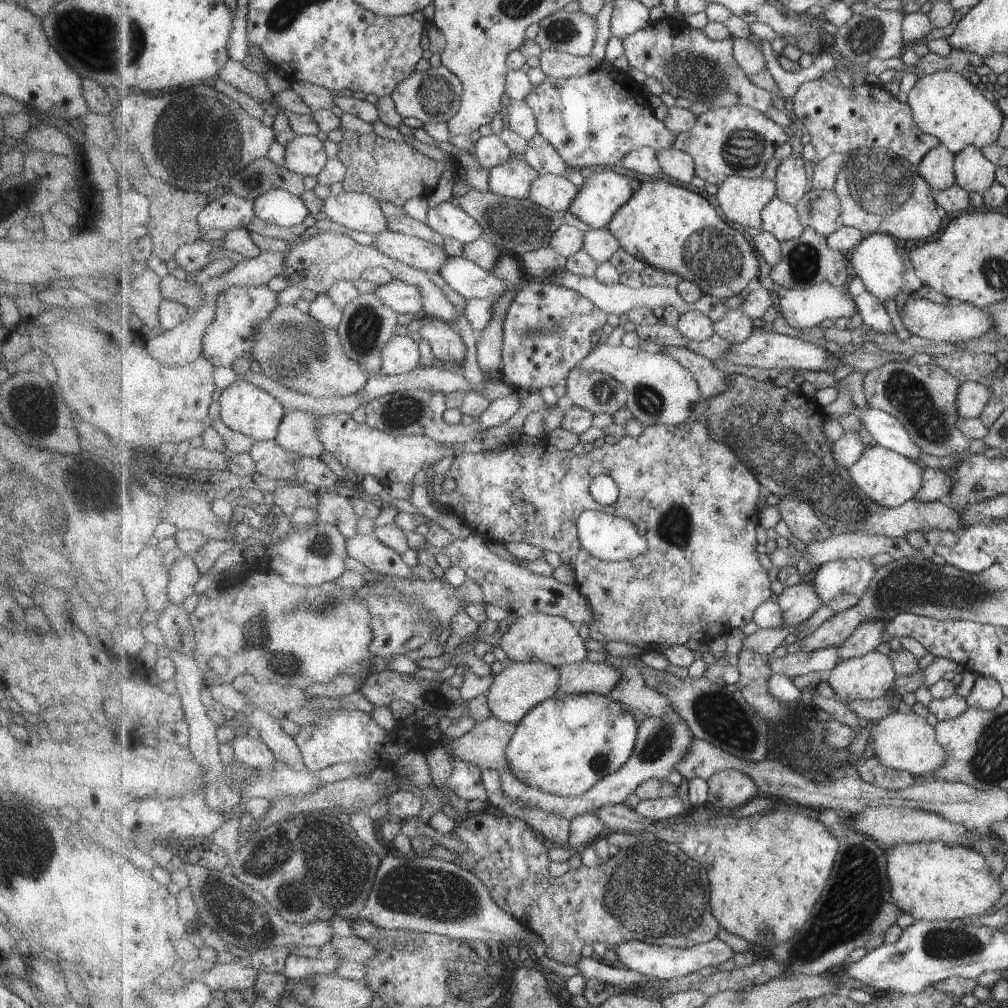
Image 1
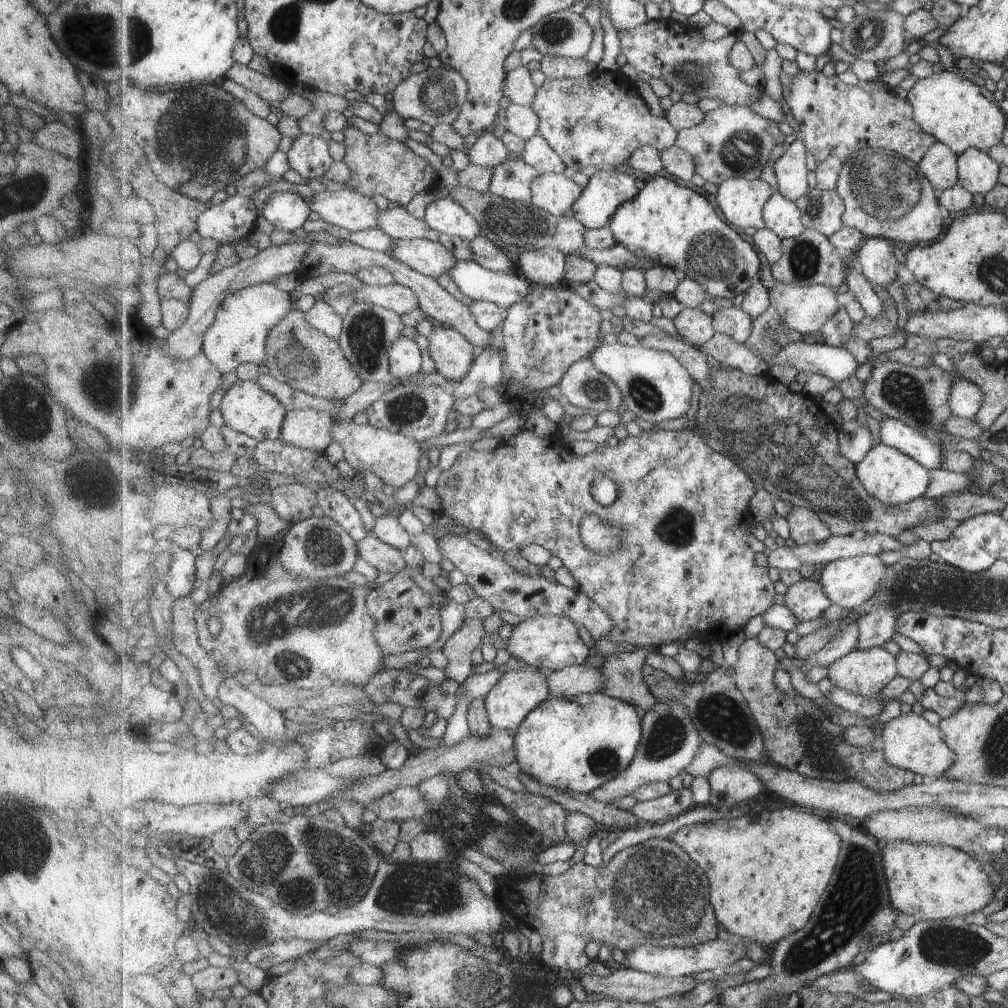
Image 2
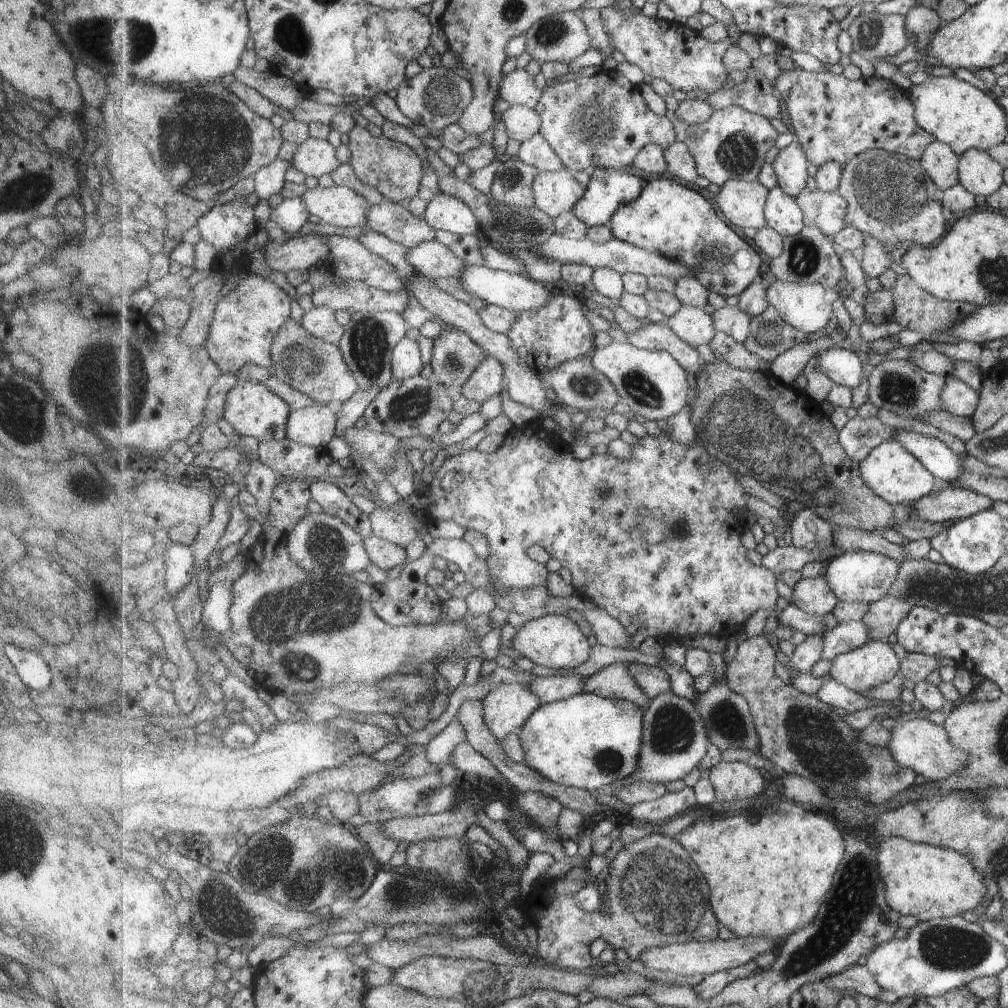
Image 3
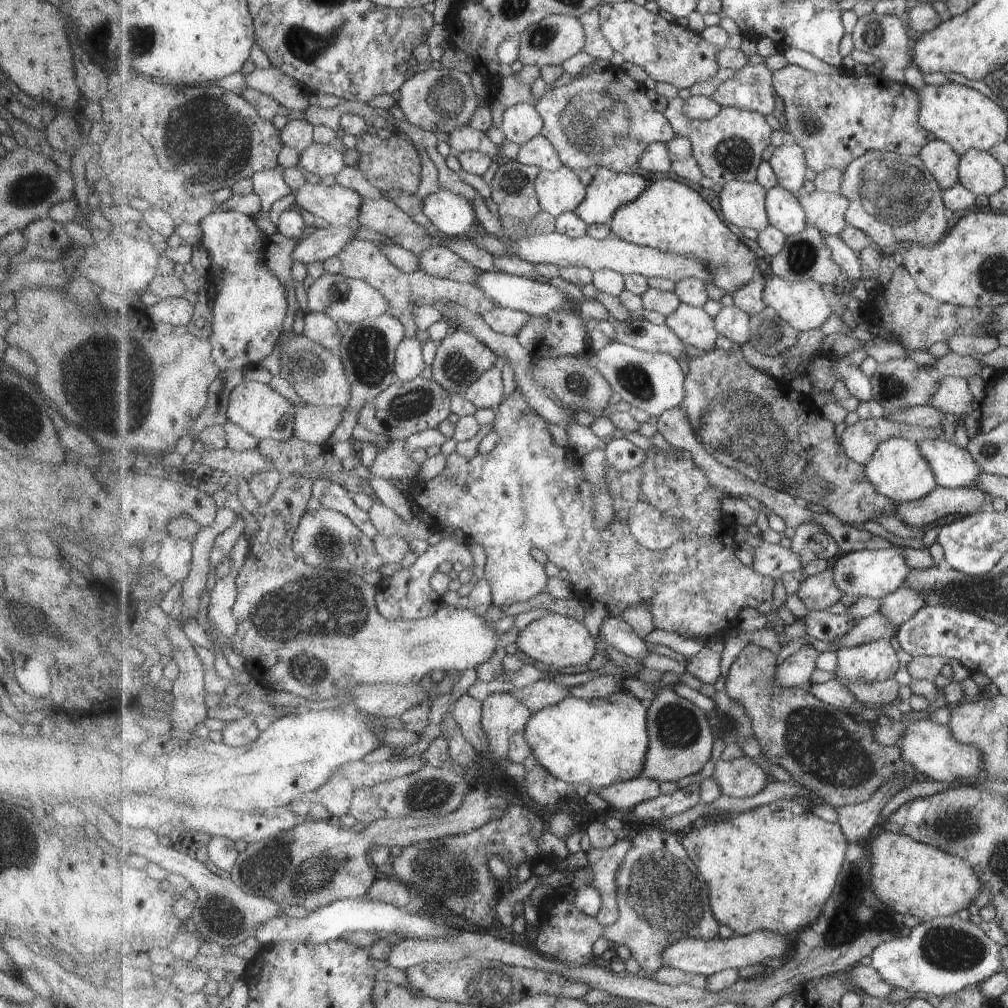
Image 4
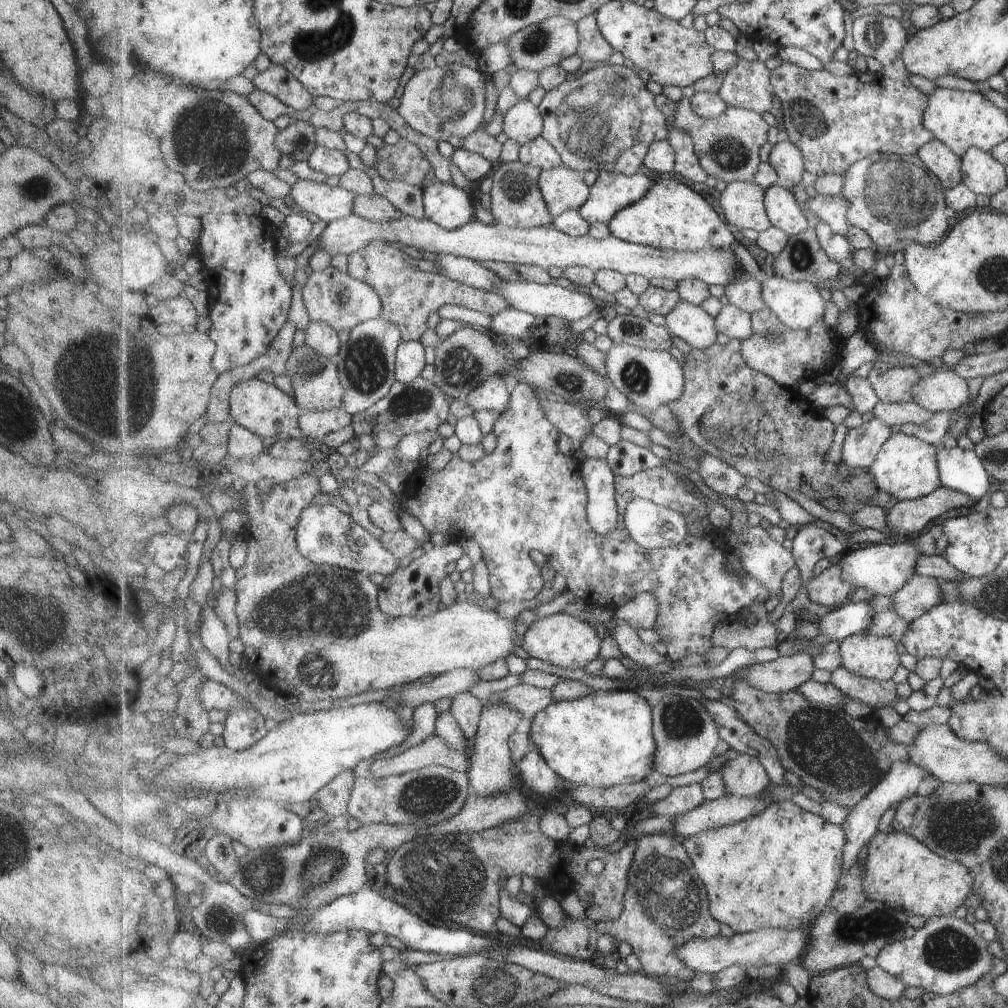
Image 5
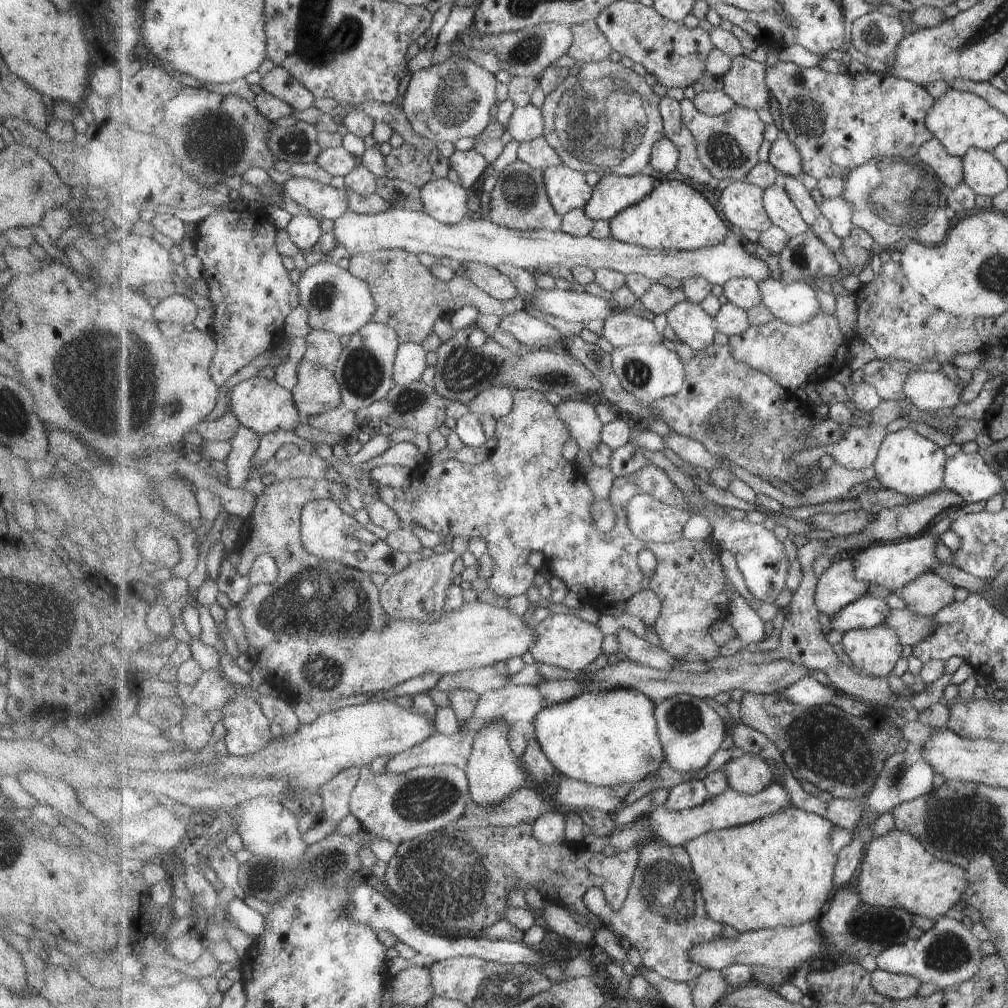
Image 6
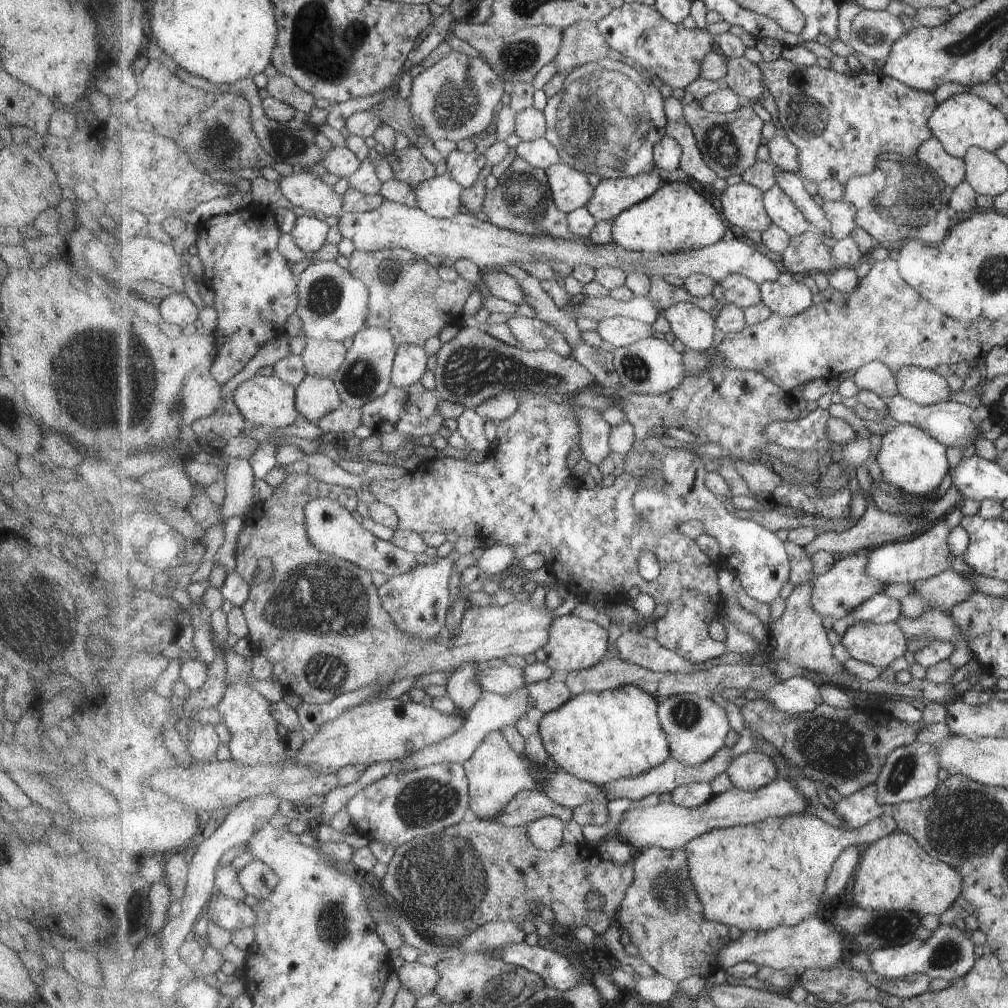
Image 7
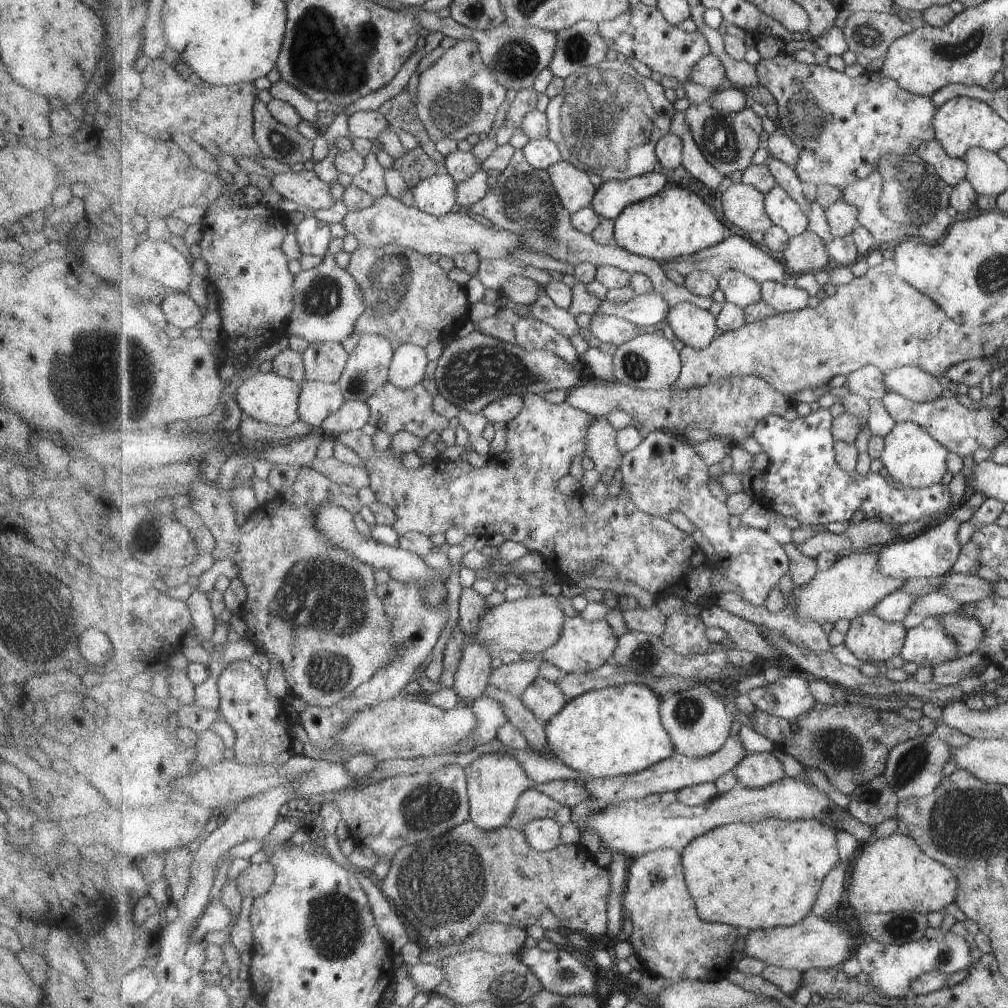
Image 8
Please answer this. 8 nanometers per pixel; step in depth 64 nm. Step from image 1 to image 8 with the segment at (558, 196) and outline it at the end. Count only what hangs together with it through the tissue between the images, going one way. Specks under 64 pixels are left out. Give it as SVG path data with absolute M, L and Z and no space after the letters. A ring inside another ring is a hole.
M565 160L550 166L547 171L551 175L555 190L565 210L575 214L591 205L598 188L591 182L591 176L587 171Z

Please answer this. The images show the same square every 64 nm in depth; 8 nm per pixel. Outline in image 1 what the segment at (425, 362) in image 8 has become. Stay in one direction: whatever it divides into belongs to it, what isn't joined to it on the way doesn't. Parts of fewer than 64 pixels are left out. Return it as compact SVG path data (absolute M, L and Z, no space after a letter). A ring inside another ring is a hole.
M408 334L395 335L385 346L382 358L382 377L403 375L421 365L419 344Z

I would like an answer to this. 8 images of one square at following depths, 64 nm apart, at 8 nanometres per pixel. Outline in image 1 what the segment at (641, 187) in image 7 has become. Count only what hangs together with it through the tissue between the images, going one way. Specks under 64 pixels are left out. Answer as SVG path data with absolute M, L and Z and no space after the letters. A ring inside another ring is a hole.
M617 172L588 174L578 197L571 203L570 210L577 218L580 218L581 225L585 228L606 229L618 210L626 205L634 194L633 180L629 176L623 176Z

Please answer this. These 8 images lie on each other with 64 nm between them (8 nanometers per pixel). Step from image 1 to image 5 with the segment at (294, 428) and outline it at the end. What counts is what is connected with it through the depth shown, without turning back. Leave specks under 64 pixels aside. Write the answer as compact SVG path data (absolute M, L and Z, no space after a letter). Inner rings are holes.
M344 407L331 410L305 410L299 420L299 428L303 438L320 439L332 432L341 430L352 424L354 415Z

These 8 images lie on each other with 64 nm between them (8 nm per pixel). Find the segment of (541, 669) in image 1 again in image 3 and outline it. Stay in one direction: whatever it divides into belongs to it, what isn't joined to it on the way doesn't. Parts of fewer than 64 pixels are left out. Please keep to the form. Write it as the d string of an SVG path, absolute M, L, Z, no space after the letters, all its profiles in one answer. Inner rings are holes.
M519 682L499 684L482 701L485 720L498 740L505 740L511 732L521 730L541 705L539 696L531 690L531 684Z

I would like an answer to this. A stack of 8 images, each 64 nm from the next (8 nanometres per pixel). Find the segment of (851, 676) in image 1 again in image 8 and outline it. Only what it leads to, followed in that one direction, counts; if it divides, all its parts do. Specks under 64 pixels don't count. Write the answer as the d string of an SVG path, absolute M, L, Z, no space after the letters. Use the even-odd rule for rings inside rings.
M865 613L851 621L843 644L859 660L889 665L893 656L903 654L907 635L901 620Z

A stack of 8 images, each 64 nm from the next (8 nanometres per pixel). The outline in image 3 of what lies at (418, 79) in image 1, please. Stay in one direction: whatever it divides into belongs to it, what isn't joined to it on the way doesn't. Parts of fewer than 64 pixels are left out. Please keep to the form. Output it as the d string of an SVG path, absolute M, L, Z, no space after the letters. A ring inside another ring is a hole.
M440 66L423 69L418 75L407 78L392 95L402 114L417 125L441 131L455 124L473 100L473 86L455 70Z

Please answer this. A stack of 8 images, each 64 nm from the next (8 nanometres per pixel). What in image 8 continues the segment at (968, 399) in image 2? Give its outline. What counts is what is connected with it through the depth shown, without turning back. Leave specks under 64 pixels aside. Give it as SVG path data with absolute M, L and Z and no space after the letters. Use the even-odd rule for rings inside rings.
M907 365L889 371L885 375L885 384L892 393L899 393L909 400L926 403L943 398L947 391L948 380L937 378L921 368Z

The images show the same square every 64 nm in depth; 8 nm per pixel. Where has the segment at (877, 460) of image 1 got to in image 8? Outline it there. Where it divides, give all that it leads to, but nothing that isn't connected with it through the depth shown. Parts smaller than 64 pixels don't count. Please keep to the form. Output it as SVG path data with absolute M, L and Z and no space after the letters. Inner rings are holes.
M914 422L896 423L895 428L884 438L884 448L879 457L889 476L907 488L929 488L931 484L941 484L947 472L949 449L943 446L923 426Z

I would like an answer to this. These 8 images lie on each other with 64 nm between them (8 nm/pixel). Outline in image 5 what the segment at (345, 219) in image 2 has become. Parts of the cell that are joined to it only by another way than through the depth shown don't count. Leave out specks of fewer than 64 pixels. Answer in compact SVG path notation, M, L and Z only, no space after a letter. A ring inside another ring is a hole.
M298 179L292 188L291 195L295 204L327 224L353 214L357 195L340 185L334 187L317 180Z

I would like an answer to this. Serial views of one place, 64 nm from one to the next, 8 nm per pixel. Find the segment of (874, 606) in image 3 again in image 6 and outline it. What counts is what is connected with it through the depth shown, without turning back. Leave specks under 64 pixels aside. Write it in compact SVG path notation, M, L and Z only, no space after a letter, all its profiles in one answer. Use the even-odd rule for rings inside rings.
M928 573L911 581L898 593L907 602L907 612L933 617L955 600L955 592L959 590L957 587L941 576Z

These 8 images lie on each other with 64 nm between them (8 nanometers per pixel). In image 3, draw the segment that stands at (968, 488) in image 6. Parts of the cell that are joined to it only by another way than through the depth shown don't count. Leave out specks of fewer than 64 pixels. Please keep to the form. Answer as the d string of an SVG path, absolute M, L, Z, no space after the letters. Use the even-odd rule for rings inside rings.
M901 429L891 440L901 442L915 458L921 462L936 476L937 481L948 485L953 484L959 476L965 474L965 456L953 452L945 442L937 438L925 436L912 430Z

